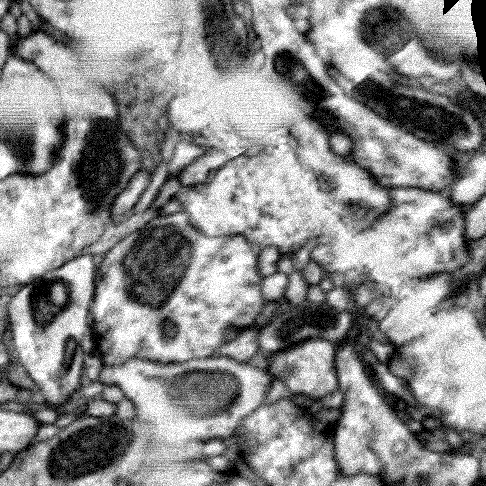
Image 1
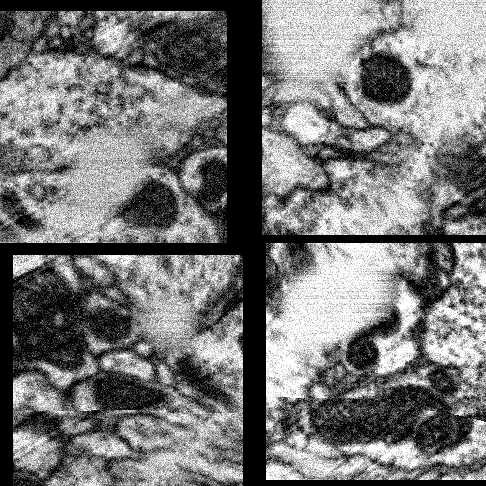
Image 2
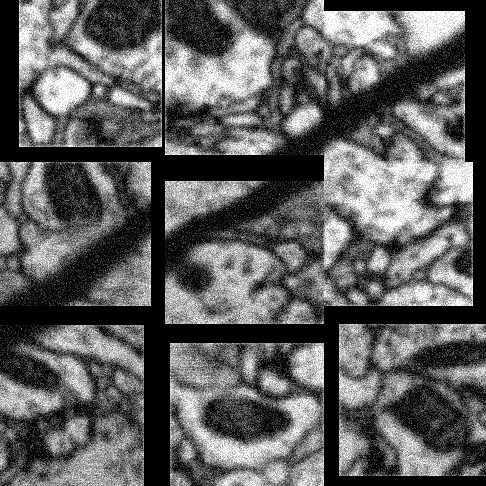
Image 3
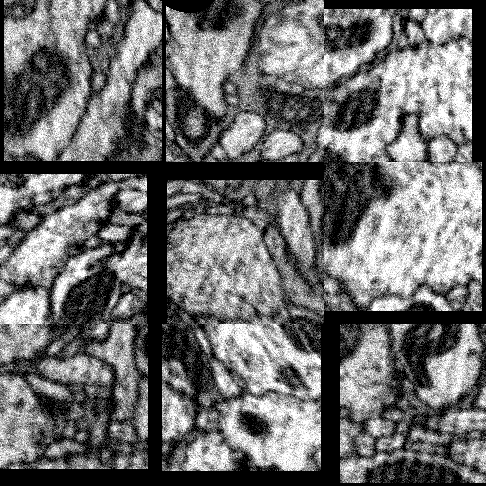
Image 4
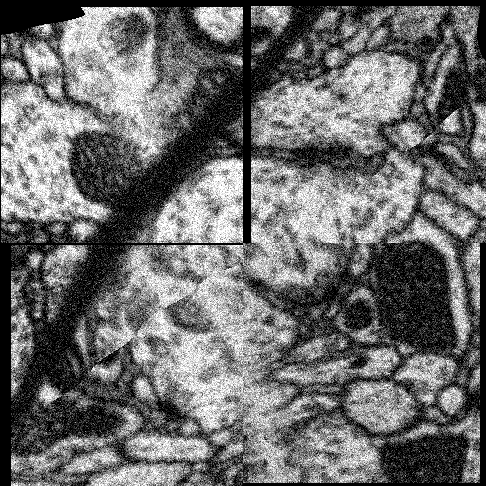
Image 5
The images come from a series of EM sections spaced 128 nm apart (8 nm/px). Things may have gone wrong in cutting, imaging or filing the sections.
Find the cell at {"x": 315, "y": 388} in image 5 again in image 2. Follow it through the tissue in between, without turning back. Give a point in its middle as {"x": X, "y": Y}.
{"x": 72, "y": 428}

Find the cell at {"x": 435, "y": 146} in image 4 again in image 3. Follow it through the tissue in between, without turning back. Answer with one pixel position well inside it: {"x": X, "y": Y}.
{"x": 41, "y": 126}

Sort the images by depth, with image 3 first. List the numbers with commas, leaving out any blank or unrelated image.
3, 1, 4, 5, 2

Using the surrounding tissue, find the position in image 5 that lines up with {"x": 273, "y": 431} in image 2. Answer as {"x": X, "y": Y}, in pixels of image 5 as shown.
{"x": 188, "y": 426}

